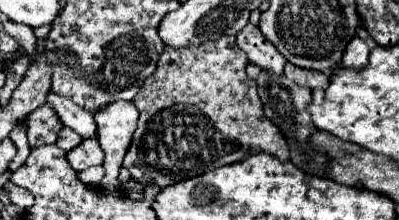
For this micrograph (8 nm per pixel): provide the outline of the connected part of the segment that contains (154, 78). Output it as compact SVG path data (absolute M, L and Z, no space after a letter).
M224 36L204 46L166 48L158 60L158 68L146 78L134 98L140 118L128 154L124 156L124 166L130 170L132 178L142 184L158 184L160 188L166 188L168 184L234 164L236 160L260 152L268 152L280 162L288 162L288 142L284 134L280 134L280 128L264 116L258 86L246 76L246 66L248 58L236 46L236 36Z

